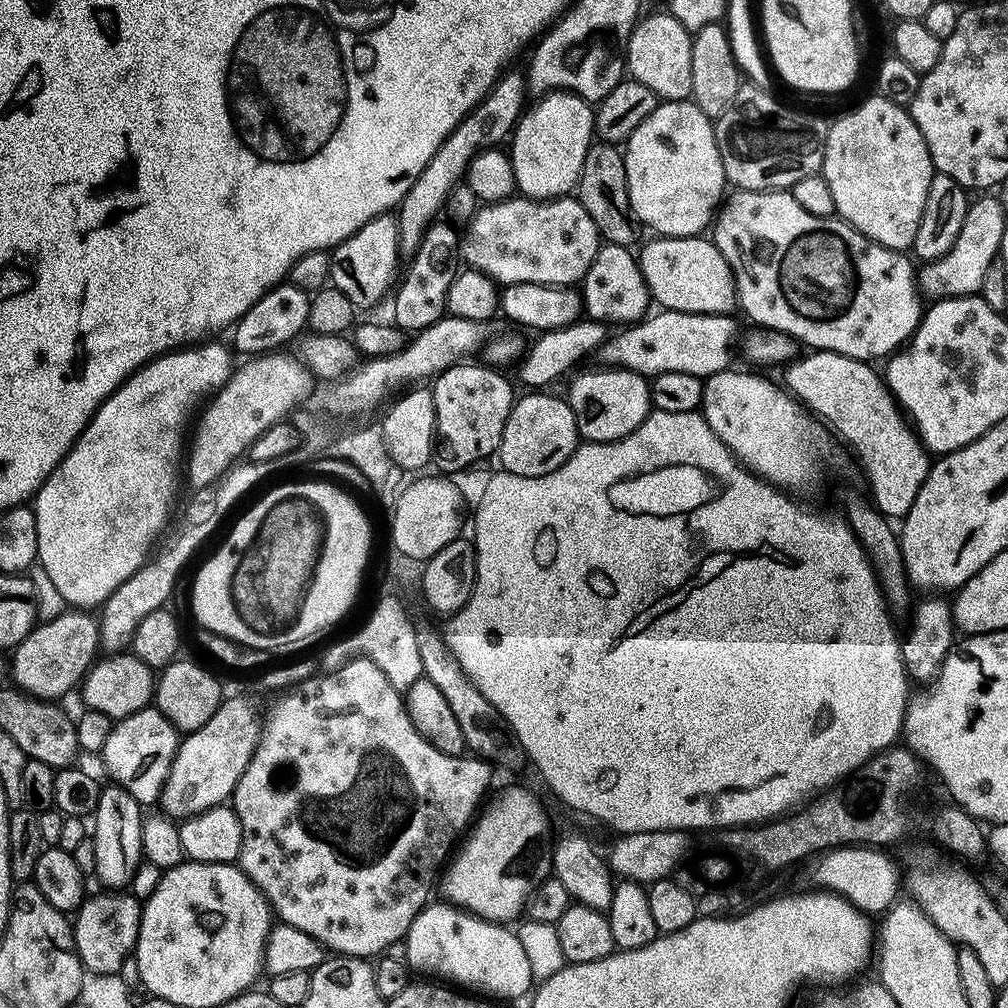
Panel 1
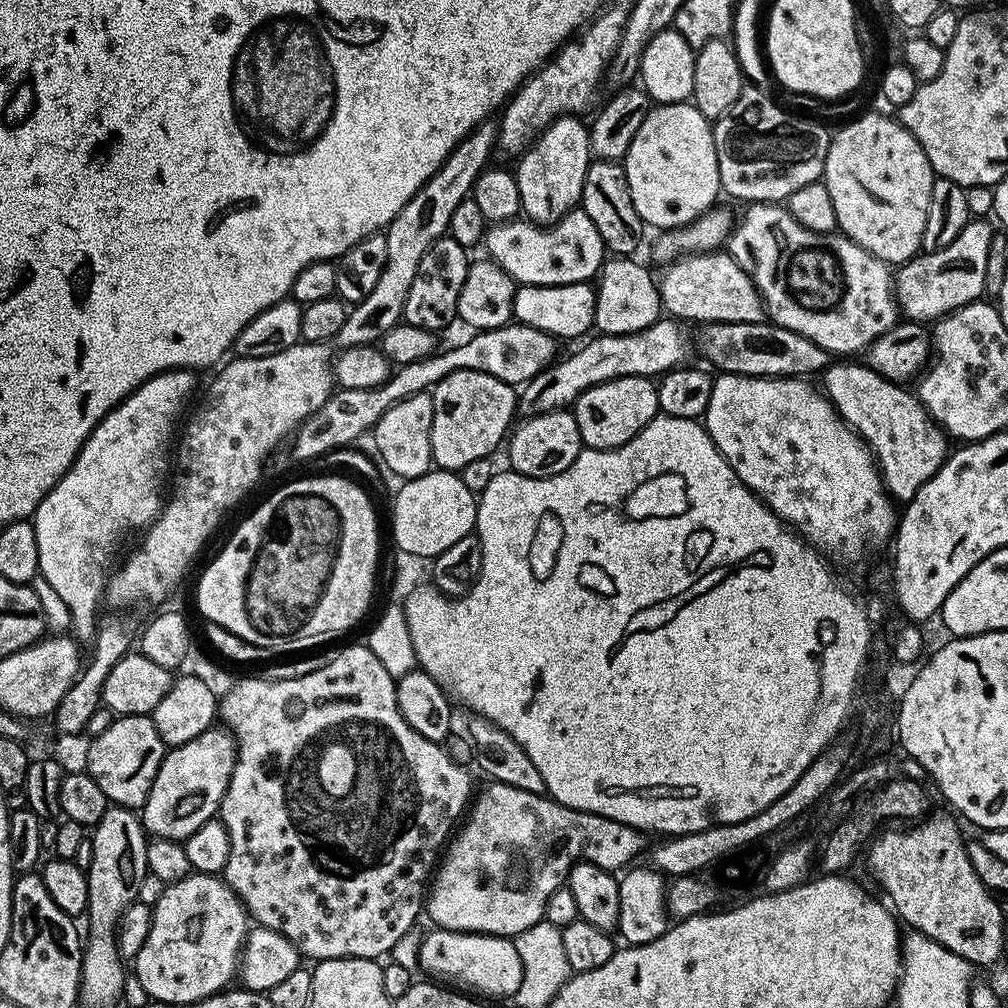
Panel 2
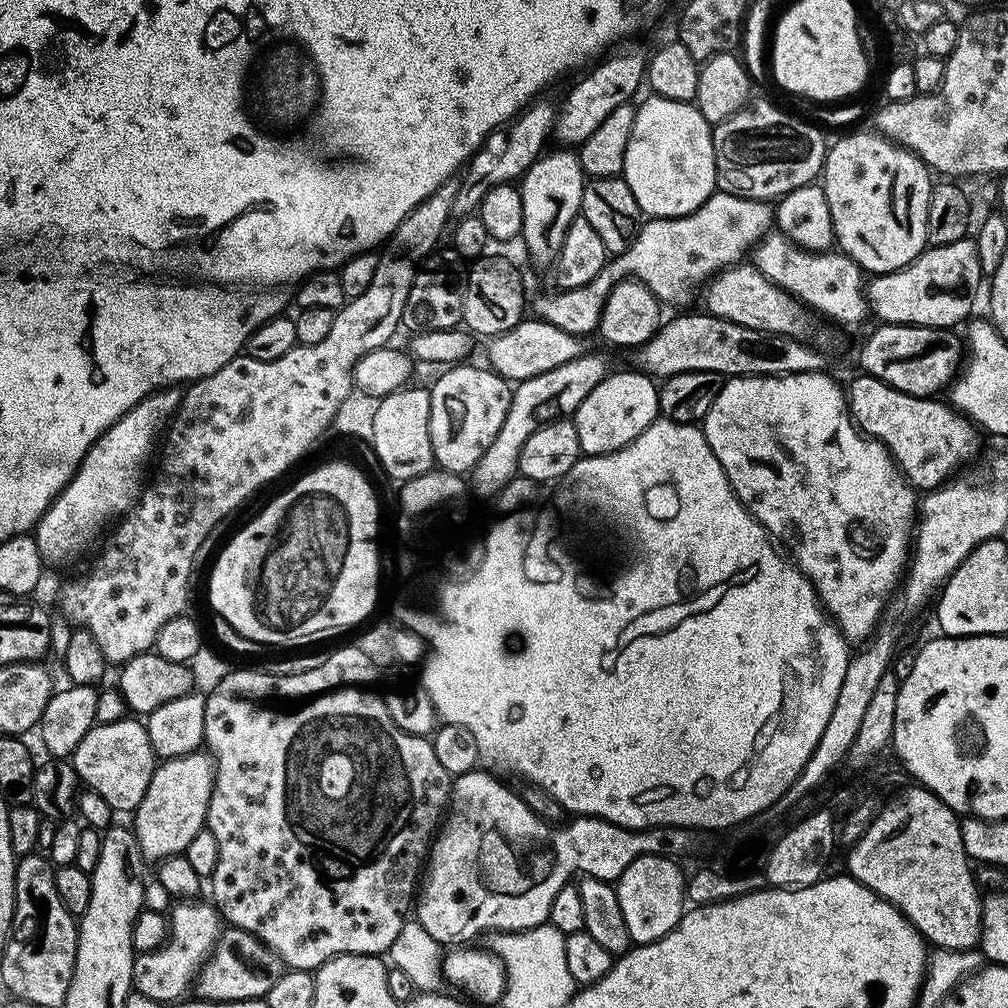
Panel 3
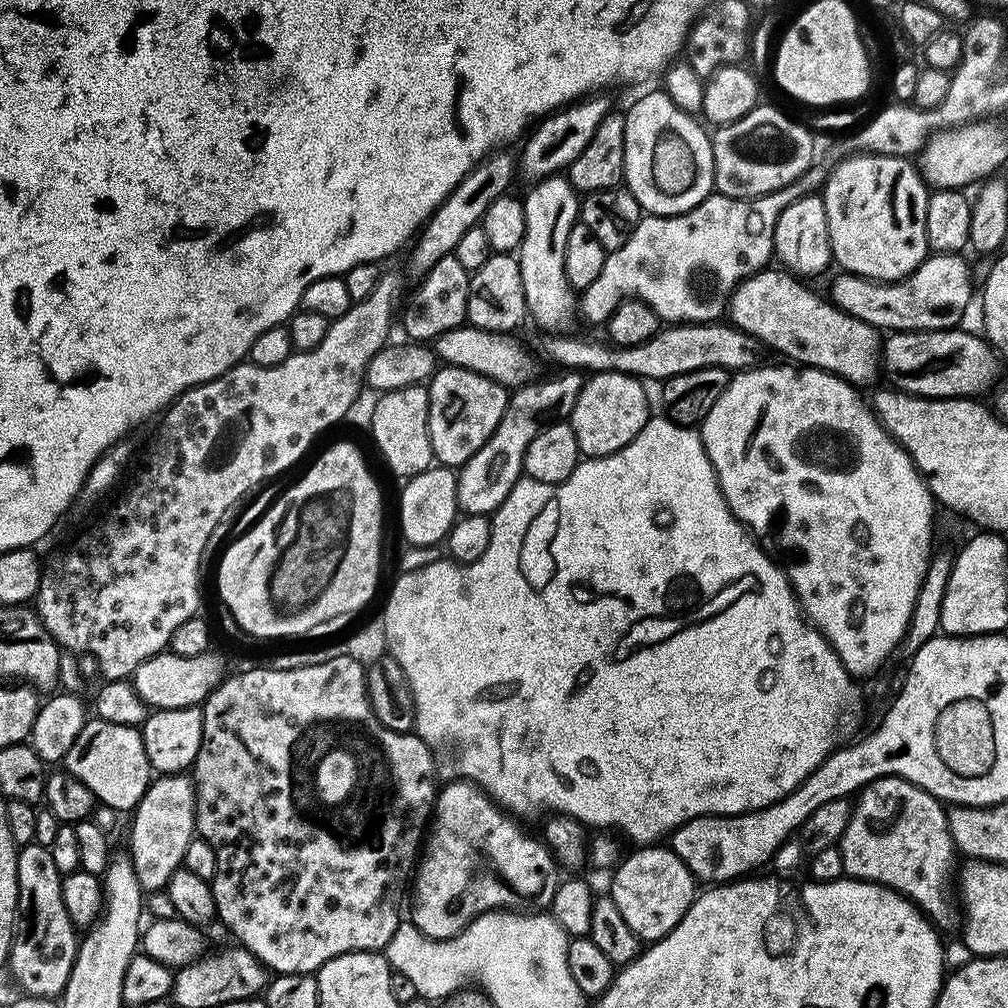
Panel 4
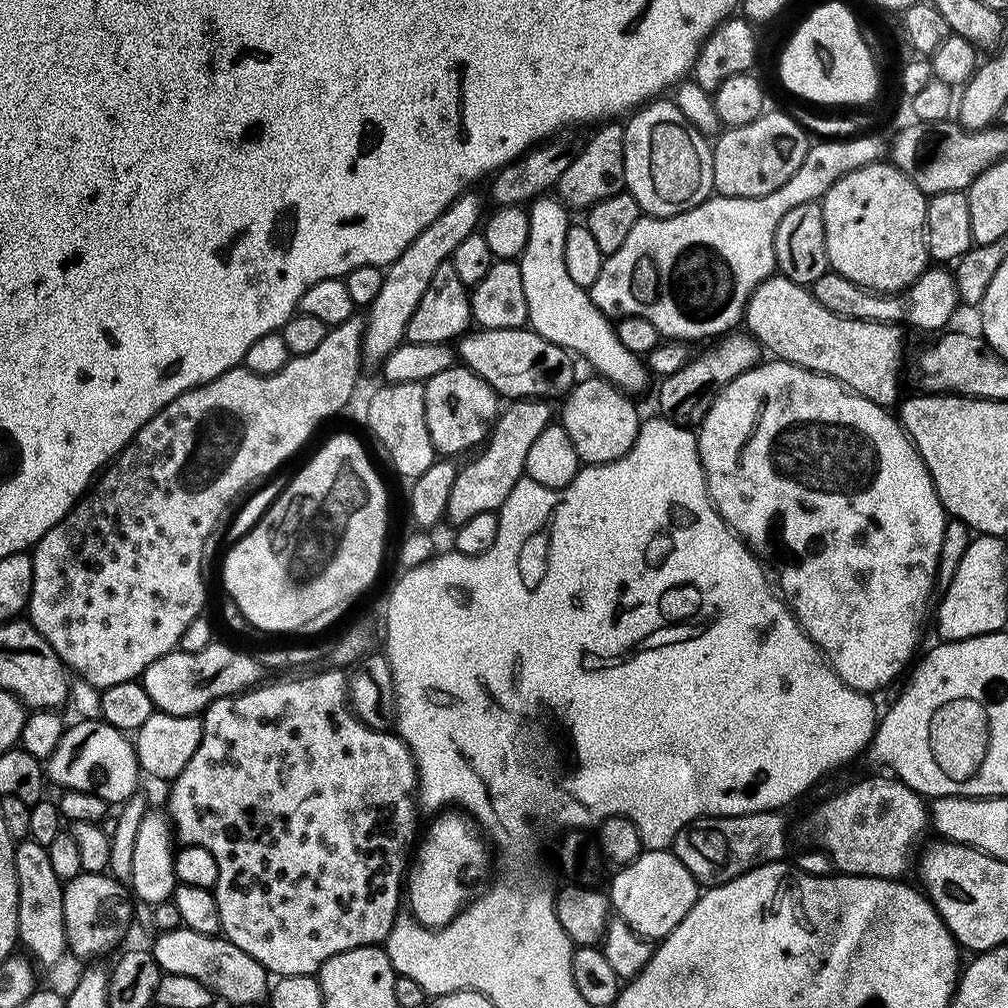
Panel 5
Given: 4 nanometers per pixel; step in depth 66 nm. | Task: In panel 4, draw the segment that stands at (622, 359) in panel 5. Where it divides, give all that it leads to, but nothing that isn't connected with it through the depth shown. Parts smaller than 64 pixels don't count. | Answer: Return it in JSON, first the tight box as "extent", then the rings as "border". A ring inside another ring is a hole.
{"extent":[518,174,580,334],"border":[[[557,174],[539,180],[537,184],[527,189],[528,193],[522,196],[525,210],[525,236],[518,249],[518,259],[521,266],[522,287],[525,291],[525,301],[528,303],[527,315],[544,328],[543,331],[555,334],[564,334],[569,331],[578,310],[578,298],[575,289],[569,284],[565,274],[566,243],[570,230],[579,221],[580,196],[567,177]]]}

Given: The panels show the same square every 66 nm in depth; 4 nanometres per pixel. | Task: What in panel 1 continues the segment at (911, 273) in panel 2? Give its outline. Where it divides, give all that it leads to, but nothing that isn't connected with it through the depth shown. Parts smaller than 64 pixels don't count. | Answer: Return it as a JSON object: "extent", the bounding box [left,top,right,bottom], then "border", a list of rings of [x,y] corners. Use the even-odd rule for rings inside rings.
{"extent":[918,194,1006,298],"border":[[[984,194],[981,200],[973,199],[968,206],[968,213],[962,222],[962,230],[958,230],[958,238],[954,246],[950,246],[948,252],[937,256],[934,260],[929,260],[921,267],[918,272],[918,287],[925,297],[928,298],[947,298],[949,296],[970,296],[979,293],[982,286],[982,278],[986,275],[986,269],[992,260],[1000,256],[1000,243],[1006,235],[1004,228],[1005,205],[1001,204],[995,195]]]}

